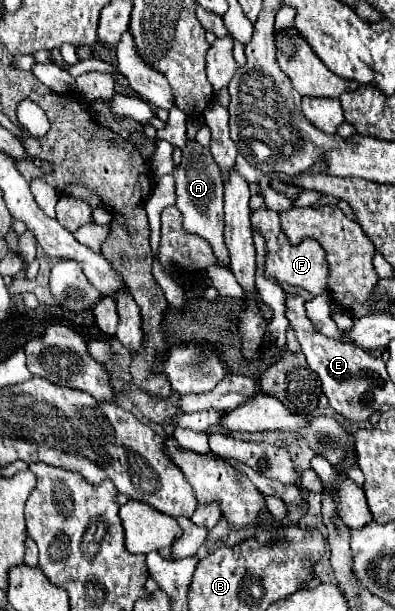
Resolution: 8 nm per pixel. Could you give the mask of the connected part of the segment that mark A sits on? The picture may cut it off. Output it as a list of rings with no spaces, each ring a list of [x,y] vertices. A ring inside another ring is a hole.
[[[187,140],[183,148],[183,160],[177,168],[173,168],[171,174],[177,184],[175,206],[183,214],[183,228],[205,238],[211,244],[215,256],[223,264],[229,264],[227,248],[223,244],[223,180],[219,176],[219,168],[215,168],[215,160],[211,160],[209,146],[201,146],[197,140]]]

